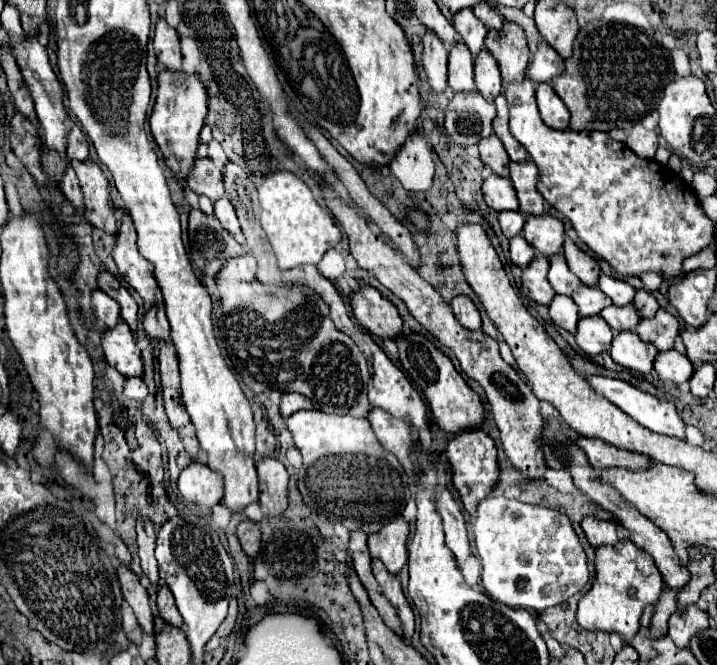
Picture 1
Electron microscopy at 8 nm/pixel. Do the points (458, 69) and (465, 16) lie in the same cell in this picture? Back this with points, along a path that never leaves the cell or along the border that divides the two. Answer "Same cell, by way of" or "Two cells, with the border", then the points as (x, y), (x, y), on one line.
Two cells, with the border (458, 40), (465, 42), (465, 45), (467, 45), (467, 47), (471, 50), (471, 53), (475, 57)

